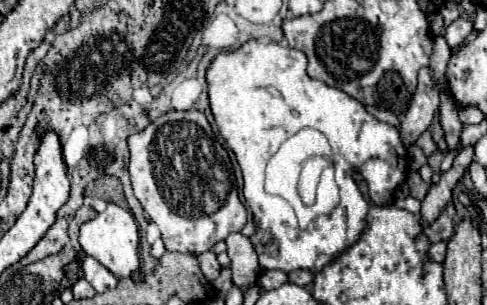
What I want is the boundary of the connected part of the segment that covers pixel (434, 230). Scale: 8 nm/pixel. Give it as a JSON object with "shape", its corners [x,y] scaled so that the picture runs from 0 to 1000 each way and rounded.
{"shape":[[[920,669],[908,702],[899,708],[899,721],[891,734],[883,734],[879,748],[879,780],[883,793],[903,793],[903,787],[920,787],[932,767],[932,708],[936,708],[936,682],[928,669]]]}

